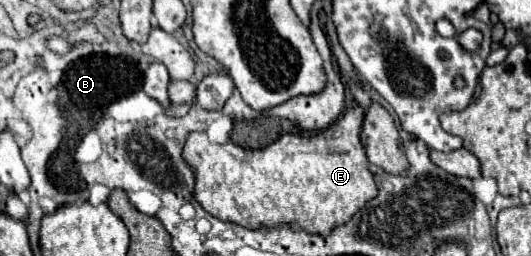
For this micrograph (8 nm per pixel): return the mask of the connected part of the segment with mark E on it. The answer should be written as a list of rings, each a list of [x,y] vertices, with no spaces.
[[[356,105],[316,135],[288,133],[260,151],[248,151],[234,143],[214,145],[206,133],[190,133],[184,159],[196,173],[198,203],[216,219],[250,229],[298,223],[308,233],[328,235],[378,195],[360,141],[364,113],[364,107]]]

